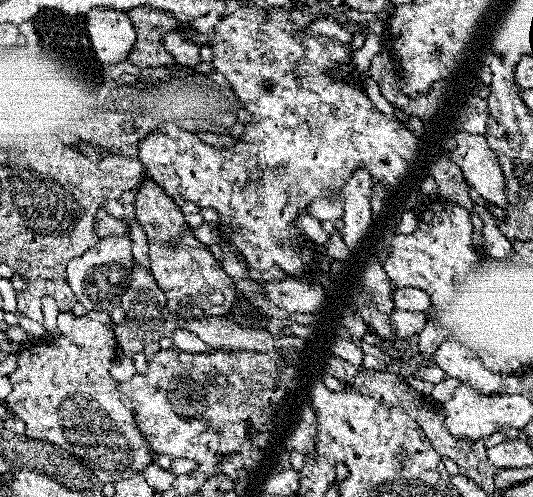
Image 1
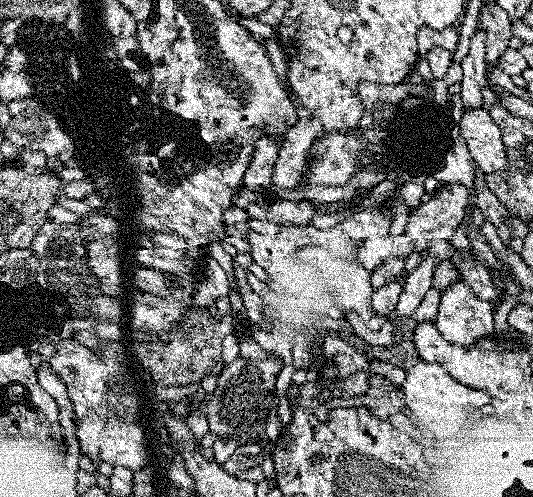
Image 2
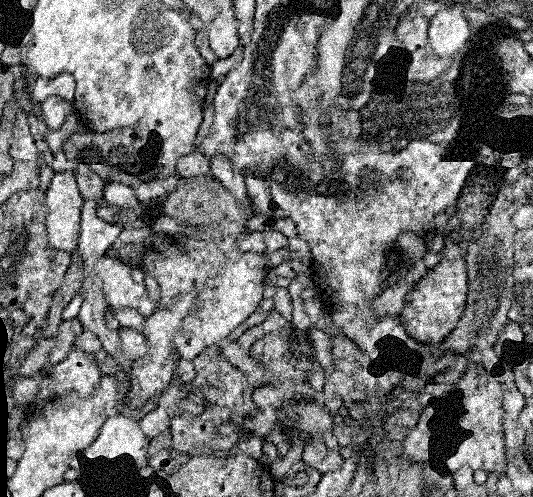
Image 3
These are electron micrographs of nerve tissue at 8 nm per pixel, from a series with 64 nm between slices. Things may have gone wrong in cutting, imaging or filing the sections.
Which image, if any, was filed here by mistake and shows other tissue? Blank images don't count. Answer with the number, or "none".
none

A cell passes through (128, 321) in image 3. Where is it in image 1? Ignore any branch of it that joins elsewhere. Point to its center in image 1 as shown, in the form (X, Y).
(414, 300)

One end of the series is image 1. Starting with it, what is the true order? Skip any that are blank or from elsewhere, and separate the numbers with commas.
1, 2, 3

